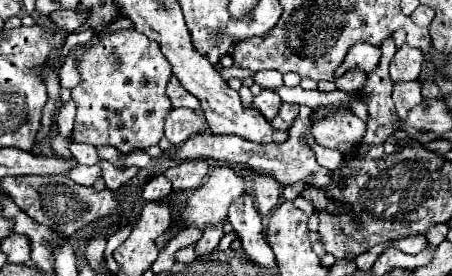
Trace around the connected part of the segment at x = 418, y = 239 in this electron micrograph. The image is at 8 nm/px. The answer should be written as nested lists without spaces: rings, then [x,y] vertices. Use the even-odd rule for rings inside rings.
[[[413,235],[396,240],[392,245],[406,254],[414,255],[426,249],[428,243],[424,235]]]

